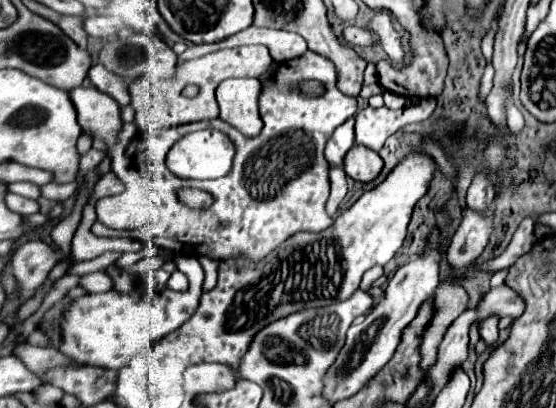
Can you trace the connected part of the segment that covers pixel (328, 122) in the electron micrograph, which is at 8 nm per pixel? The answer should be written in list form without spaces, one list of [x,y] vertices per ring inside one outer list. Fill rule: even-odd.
[[[307,50],[303,56],[277,66],[275,86],[263,86],[259,96],[259,112],[265,122],[259,136],[247,138],[231,134],[237,148],[233,170],[219,180],[183,180],[165,166],[169,148],[181,136],[205,130],[209,120],[163,128],[156,133],[153,148],[147,148],[147,132],[139,132],[135,138],[135,152],[131,154],[127,150],[133,141],[133,123],[124,123],[110,155],[111,171],[127,183],[126,189],[121,196],[97,200],[97,220],[91,232],[99,238],[139,238],[169,252],[181,252],[186,248],[188,253],[190,248],[189,256],[203,255],[219,260],[227,256],[247,256],[249,260],[261,260],[295,232],[321,232],[329,228],[333,224],[331,216],[325,212],[325,202],[329,198],[329,164],[323,156],[323,148],[335,128],[355,116],[357,100],[339,92],[337,72],[331,60]],[[305,80],[321,82],[325,86],[323,96],[301,96],[295,84]],[[181,186],[209,190],[215,202],[205,210],[189,210],[175,200],[175,192]]]

